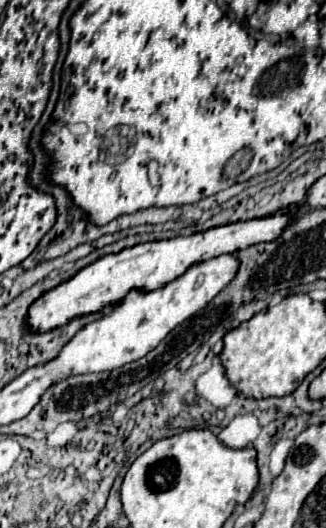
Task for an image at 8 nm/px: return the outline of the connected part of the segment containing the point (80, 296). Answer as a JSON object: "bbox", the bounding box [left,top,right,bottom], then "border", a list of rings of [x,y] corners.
{"bbox":[26,206,300,334],"border":[[[288,206],[286,210],[276,210],[274,214],[262,218],[216,226],[186,238],[180,236],[172,240],[136,244],[132,248],[120,250],[118,254],[106,254],[82,268],[70,280],[54,286],[38,300],[34,300],[26,314],[26,328],[34,330],[34,334],[42,334],[46,330],[56,330],[58,326],[64,326],[74,318],[104,312],[110,306],[118,306],[118,302],[122,302],[122,298],[126,298],[130,290],[160,290],[162,286],[166,286],[166,282],[172,282],[174,278],[178,278],[178,274],[184,274],[190,266],[194,266],[194,262],[206,262],[206,258],[234,254],[258,242],[274,242],[274,238],[278,238],[278,234],[282,234],[282,230],[286,230],[286,226],[294,222],[294,218],[300,218],[300,208]]]}

